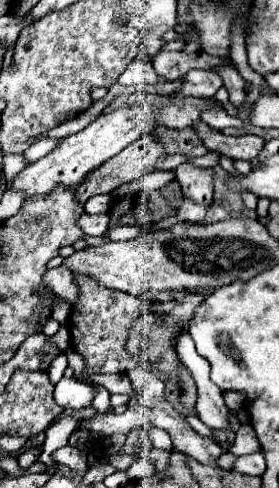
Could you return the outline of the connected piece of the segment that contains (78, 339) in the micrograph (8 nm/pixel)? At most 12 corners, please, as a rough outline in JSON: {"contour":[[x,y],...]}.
{"contour":[[73,275],[73,349],[85,373],[137,367],[125,343],[145,301]]}

